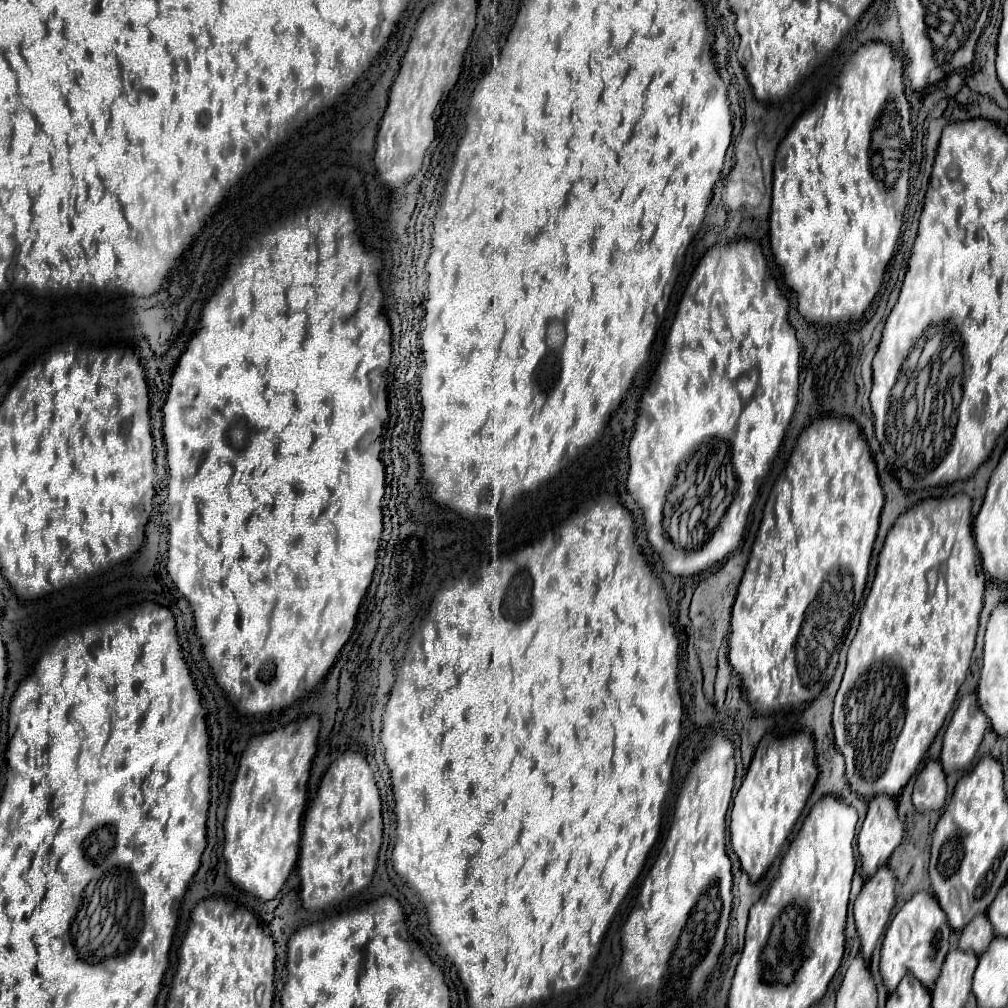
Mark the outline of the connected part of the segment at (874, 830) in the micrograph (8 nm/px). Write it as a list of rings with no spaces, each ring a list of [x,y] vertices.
[[[879,795],[869,801],[867,817],[857,835],[857,849],[861,855],[863,877],[875,875],[875,871],[887,863],[889,855],[903,839],[903,823],[897,815],[897,803]]]

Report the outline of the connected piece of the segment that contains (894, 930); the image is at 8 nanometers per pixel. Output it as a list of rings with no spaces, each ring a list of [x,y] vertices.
[[[919,891],[915,893],[893,917],[889,929],[885,931],[883,945],[881,945],[881,975],[885,981],[885,987],[889,991],[895,991],[899,981],[905,973],[915,975],[927,989],[933,987],[939,969],[943,965],[943,959],[951,947],[951,927],[947,923],[945,913],[941,911],[937,899],[927,893]]]

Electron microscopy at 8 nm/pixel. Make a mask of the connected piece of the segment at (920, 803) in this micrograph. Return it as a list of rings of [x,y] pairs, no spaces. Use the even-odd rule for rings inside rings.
[[[929,759],[925,767],[919,771],[913,787],[913,805],[917,811],[935,811],[941,809],[945,803],[945,773],[941,767],[941,761]]]

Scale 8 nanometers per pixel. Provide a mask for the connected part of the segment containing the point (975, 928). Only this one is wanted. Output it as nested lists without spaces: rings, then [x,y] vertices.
[[[979,913],[979,917],[973,917],[973,919],[967,923],[967,927],[961,931],[959,947],[981,955],[981,953],[989,947],[991,939],[993,939],[991,923],[987,921],[987,915],[985,915],[985,913]]]

